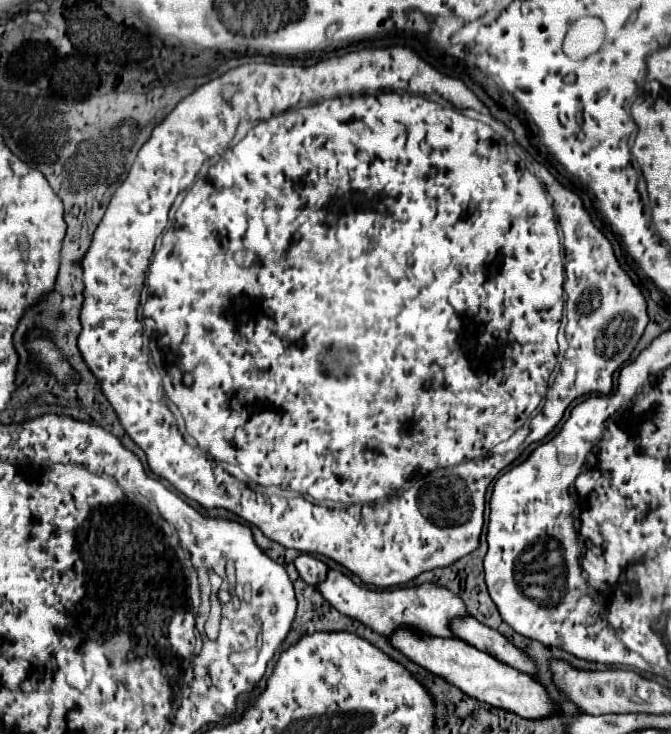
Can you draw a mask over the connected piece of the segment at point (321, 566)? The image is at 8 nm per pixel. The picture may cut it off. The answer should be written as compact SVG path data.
M299 555L299 557L295 559L295 567L297 567L301 579L303 579L305 583L313 585L313 587L315 587L317 583L325 581L325 575L327 575L327 571L329 571L327 563L323 563L323 561L317 559L317 557L311 557L311 555Z

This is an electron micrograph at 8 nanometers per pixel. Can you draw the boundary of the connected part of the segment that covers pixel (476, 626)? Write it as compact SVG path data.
M473 617L455 619L451 623L451 629L457 633L459 639L463 639L469 645L497 657L499 661L503 661L503 663L507 663L523 673L529 673L529 675L537 673L533 659L523 649L515 647L505 635L501 635L495 629L489 629L487 625L479 623L477 619L473 619Z

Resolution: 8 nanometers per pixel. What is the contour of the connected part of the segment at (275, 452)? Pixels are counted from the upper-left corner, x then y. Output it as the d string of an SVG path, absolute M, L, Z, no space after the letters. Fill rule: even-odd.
M387 47L387 49L353 51L353 53L347 53L347 55L343 55L343 57L321 59L314 65L311 65L311 67L303 67L291 63L255 63L255 65L241 65L241 67L235 67L235 69L227 71L225 75L221 75L221 77L217 77L217 79L201 85L199 89L195 89L189 97L185 97L185 99L163 119L163 123L159 123L159 125L153 129L149 141L139 149L139 155L137 155L137 159L135 159L135 163L133 163L133 167L131 167L131 171L129 171L127 179L125 179L125 181L121 183L121 187L115 191L115 195L113 195L113 199L111 199L111 203L109 203L109 207L107 207L107 211L105 211L105 215L103 215L103 219L101 219L97 231L95 231L93 243L91 243L91 247L89 247L89 251L87 251L85 259L83 259L85 303L83 303L83 311L81 311L83 331L81 331L81 335L79 335L79 349L81 349L83 359L85 359L85 363L89 365L89 369L91 369L91 371L95 373L95 377L101 381L101 391L105 393L105 397L109 399L109 403L111 403L113 409L117 411L121 425L125 427L125 431L129 433L129 437L147 453L147 463L149 463L151 471L157 473L159 477L167 479L171 485L175 485L175 489L179 489L183 495L187 495L189 499L193 499L193 501L197 501L199 505L203 505L207 511L211 511L211 509L225 509L225 511L241 517L243 521L249 521L249 523L257 525L267 539L271 539L271 541L275 541L275 543L279 543L279 545L283 545L283 547L297 549L297 551L301 551L301 553L319 553L319 555L325 555L325 557L337 561L339 565L347 567L347 569L349 569L351 573L355 573L357 577L361 577L363 583L369 583L369 585L375 585L375 587L395 587L395 585L409 583L411 579L415 579L415 577L417 577L419 573L423 573L423 571L431 571L431 569L437 569L437 567L447 567L447 565L455 563L457 559L461 559L461 557L469 555L471 551L475 551L475 549L479 547L479 535L481 535L481 529L483 529L485 491L487 491L489 483L491 483L509 463L515 461L515 455L505 455L505 457L489 455L492 454L491 449L493 449L497 443L509 439L509 437L525 423L525 419L527 419L527 417L531 415L531 411L539 405L539 401L545 397L545 393L547 393L547 403L545 403L545 407L541 409L541 413L533 419L533 427L531 427L531 435L529 435L529 441L533 441L533 443L535 443L535 441L541 441L543 437L547 437L547 435L555 429L555 425L561 421L561 417L563 417L565 409L569 407L569 403L573 403L577 397L581 397L581 395L585 395L585 393L609 393L611 387L613 387L613 373L631 357L635 345L639 343L639 339L641 339L641 335L643 335L643 331L645 331L645 327L647 327L647 323L649 323L647 301L645 301L641 289L631 281L631 277L625 273L625 269L617 263L617 257L615 257L615 253L613 253L613 247L611 247L609 239L593 225L593 221L591 221L591 217L589 217L589 213L587 213L587 209L585 209L585 205L583 205L583 201L581 201L581 197L575 195L573 191L569 191L567 187L563 187L541 163L516 142L513 132L502 122L494 119L490 112L477 113L477 111L473 111L473 109L463 109L463 111L459 111L459 109L455 109L449 101L445 101L443 97L439 97L439 95L435 95L435 93L429 95L428 99L425 99L423 95L413 95L413 93L417 93L417 81L459 81L459 79L441 75L437 69L433 69L429 63L425 63L419 55L415 55L415 53L413 53L411 49L407 49L407 47ZM455 169L461 169L461 179L455 177ZM556 365L561 365L561 369L559 369L553 385L551 385L549 391L547 391L547 383L549 383L551 371L553 371L553 367ZM461 477L463 477L463 479L467 477L467 487L469 487L471 499L461 499ZM437 485L439 485L439 493L441 493L443 487L445 487L445 489L449 489L451 495L447 495L447 497L439 495L439 493L437 493Z

